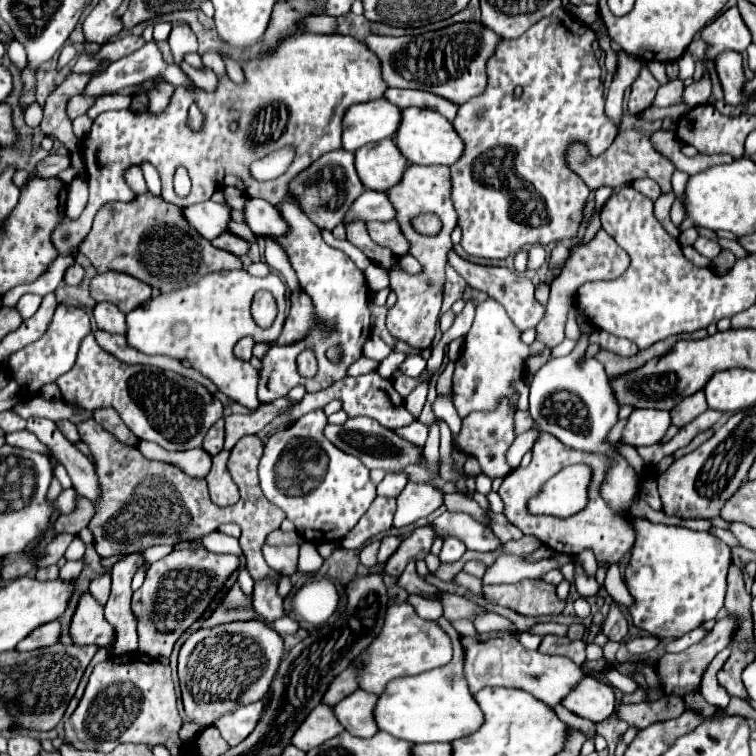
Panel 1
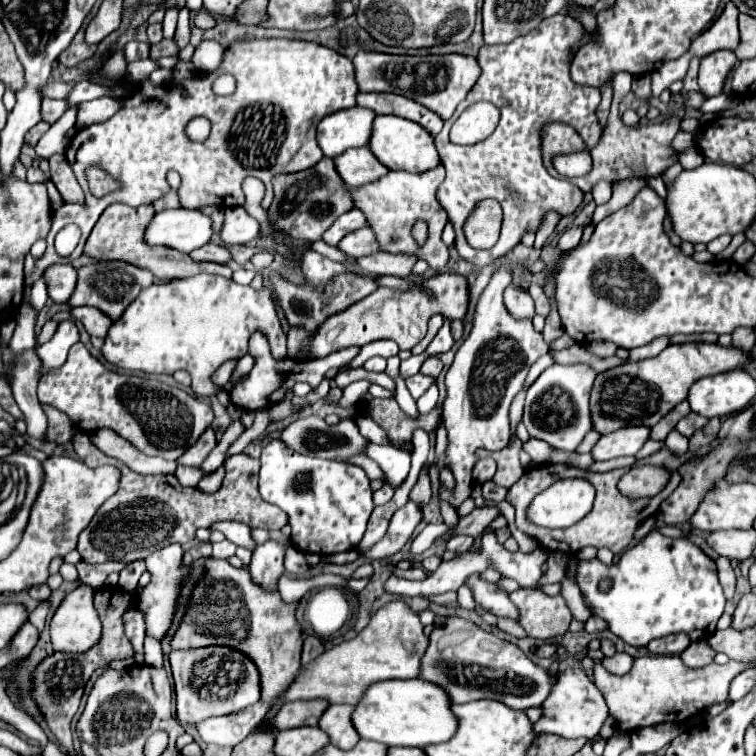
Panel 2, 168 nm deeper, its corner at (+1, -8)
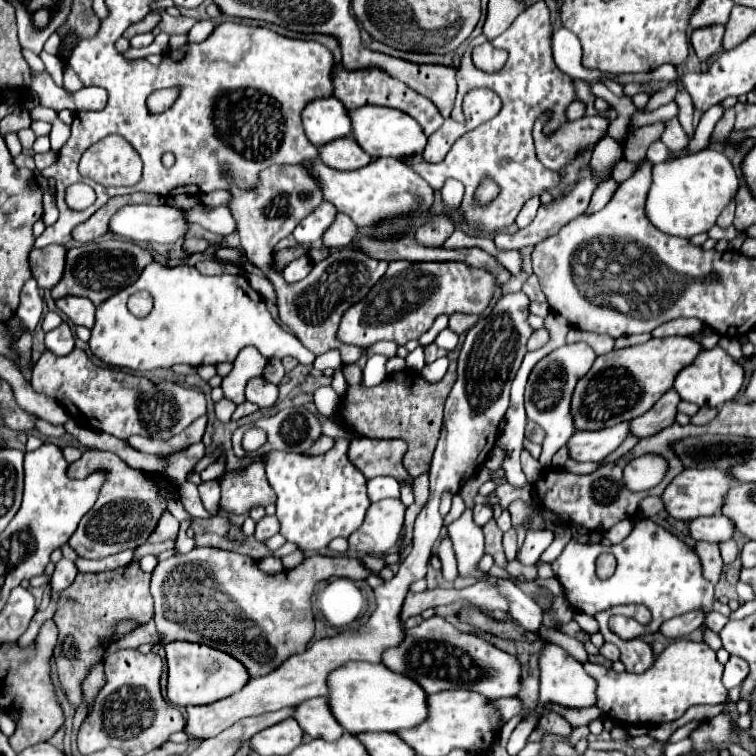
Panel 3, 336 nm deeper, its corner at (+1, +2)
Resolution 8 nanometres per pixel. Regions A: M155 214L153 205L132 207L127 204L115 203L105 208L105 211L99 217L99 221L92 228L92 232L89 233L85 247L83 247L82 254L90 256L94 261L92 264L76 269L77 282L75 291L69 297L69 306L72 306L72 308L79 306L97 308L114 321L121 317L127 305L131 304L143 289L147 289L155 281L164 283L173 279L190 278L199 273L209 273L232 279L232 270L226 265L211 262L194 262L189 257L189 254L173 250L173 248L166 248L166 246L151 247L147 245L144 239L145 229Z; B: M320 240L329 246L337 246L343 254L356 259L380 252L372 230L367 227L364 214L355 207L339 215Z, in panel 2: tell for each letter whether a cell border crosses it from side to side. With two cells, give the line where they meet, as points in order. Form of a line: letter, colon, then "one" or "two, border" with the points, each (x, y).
A: two, border (94, 261), (124, 260), (147, 269), (156, 280)
B: two, border (366, 227), (363, 226), (352, 230), (337, 245)

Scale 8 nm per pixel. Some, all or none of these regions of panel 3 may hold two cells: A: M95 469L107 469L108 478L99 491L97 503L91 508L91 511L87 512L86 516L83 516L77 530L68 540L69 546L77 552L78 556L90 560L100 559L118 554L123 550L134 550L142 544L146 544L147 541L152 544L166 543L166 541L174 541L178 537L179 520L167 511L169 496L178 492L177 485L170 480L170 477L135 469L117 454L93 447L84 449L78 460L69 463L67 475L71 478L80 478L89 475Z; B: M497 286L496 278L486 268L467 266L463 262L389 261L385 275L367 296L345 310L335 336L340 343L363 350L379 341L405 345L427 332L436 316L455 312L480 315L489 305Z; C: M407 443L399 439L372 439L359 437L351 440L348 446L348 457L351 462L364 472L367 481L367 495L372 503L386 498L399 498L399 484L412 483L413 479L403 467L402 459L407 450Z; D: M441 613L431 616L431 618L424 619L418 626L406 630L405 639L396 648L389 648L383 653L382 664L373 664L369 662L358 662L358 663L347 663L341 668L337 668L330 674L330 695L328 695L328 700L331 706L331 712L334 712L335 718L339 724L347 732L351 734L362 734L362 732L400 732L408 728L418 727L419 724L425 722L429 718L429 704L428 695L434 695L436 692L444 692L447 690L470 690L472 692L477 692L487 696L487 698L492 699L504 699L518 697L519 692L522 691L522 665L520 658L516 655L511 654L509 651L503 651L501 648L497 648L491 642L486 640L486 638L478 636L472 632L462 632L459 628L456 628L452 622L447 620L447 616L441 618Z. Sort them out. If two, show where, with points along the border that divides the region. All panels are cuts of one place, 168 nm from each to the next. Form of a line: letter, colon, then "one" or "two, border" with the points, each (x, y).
A: two, border (167, 511), (158, 520), (157, 526), (148, 536), (148, 540)
B: one
C: two, border (368, 479), (389, 475), (399, 483)
D: two, border (382, 664), (395, 672), (414, 679), (428, 694)

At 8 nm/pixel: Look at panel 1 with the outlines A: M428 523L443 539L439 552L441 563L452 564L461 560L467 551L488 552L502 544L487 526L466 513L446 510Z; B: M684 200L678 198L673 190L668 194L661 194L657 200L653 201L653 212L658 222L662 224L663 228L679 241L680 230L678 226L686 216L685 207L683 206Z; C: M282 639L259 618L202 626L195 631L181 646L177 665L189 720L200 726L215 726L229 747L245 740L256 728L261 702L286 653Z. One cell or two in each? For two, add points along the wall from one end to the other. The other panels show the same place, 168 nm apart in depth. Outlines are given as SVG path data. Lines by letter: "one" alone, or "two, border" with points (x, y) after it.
A: two, border (443, 539), (448, 536), (455, 536), (465, 545), (467, 550)
B: two, border (677, 197), (672, 202), (669, 211), (670, 219), (677, 228)
C: two, border (260, 703), (257, 700), (241, 704), (230, 713), (225, 713), (218, 717), (213, 724)

